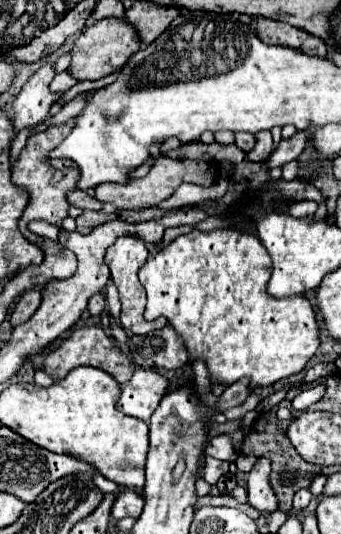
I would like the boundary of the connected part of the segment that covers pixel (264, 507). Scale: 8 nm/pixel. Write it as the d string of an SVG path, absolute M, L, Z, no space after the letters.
M258 458L254 468L250 470L248 482L246 482L248 502L258 512L274 512L274 510L278 510L278 500L276 500L276 496L274 496L274 492L270 488L268 476L270 476L270 460Z

